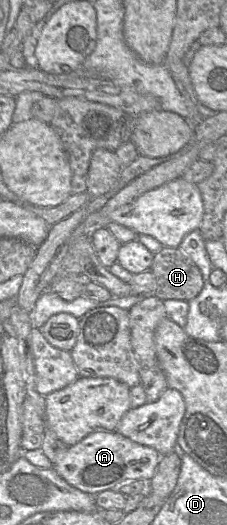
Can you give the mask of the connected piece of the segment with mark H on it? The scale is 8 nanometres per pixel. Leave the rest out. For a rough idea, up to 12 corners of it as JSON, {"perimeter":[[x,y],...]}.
{"perimeter":[[162,247],[150,271],[155,297],[190,301],[203,288],[195,263]]}

